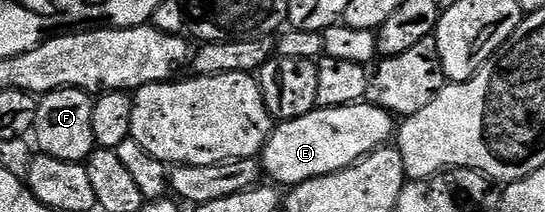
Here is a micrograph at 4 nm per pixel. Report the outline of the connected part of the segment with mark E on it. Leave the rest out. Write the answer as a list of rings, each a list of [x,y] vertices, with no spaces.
[[[355,104],[327,110],[316,108],[296,120],[278,122],[271,129],[260,161],[267,179],[275,178],[270,180],[283,182],[286,188],[293,188],[301,182],[355,166],[367,154],[387,145],[395,134],[395,119],[378,106]]]

